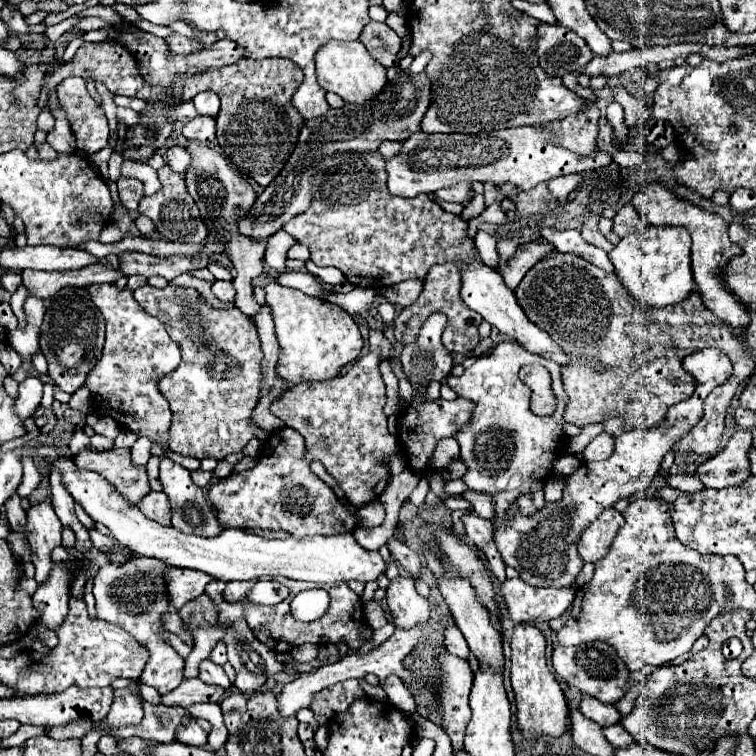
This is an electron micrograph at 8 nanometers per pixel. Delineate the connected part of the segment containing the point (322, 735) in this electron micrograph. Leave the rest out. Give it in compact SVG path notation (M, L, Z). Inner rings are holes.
M319 725L317 731L315 731L315 743L317 743L317 749L323 753L323 749L327 749L327 737L329 737L329 725Z

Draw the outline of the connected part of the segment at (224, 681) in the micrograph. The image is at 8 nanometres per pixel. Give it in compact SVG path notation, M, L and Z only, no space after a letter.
M209 659L201 661L201 665L199 665L199 679L209 683L209 685L221 685L223 689L229 689L229 685L231 685L229 677L223 671L223 667L213 663L213 661L209 661Z

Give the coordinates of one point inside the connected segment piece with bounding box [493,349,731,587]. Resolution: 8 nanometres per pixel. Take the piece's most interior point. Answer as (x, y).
(543, 548)

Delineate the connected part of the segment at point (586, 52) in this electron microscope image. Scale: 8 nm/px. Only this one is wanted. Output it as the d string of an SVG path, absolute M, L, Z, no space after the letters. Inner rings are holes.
M539 23L537 27L537 57L549 75L559 77L579 73L593 59L591 49L587 49L587 43L577 33L549 23Z

